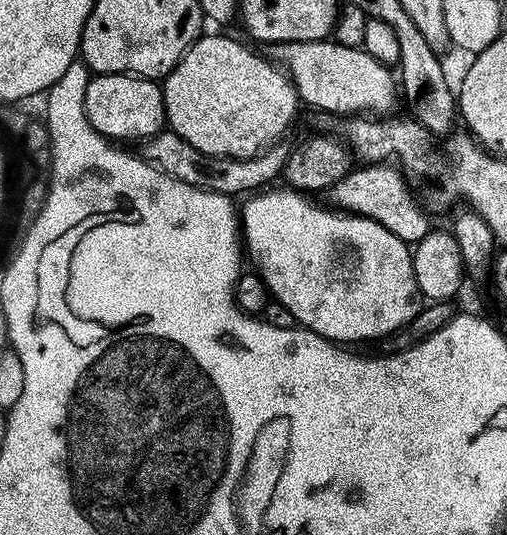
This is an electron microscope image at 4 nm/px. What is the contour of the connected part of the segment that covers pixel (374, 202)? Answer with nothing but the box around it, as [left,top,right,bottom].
[328,163,430,244]

